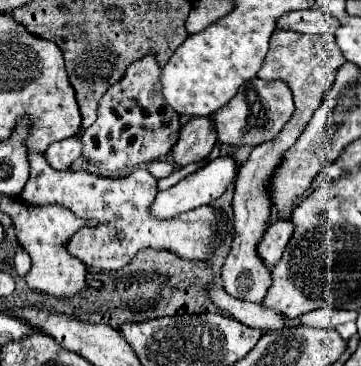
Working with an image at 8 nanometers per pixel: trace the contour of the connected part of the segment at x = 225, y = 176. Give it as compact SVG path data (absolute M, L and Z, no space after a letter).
M219 156L219 158L211 160L211 162L207 162L197 172L189 174L187 178L183 178L181 182L177 182L175 186L159 192L157 200L153 202L151 212L157 218L169 218L169 216L177 216L181 212L193 210L193 208L203 206L203 204L211 204L213 200L217 200L227 190L227 186L233 182L235 176L237 176L237 160L233 156Z

